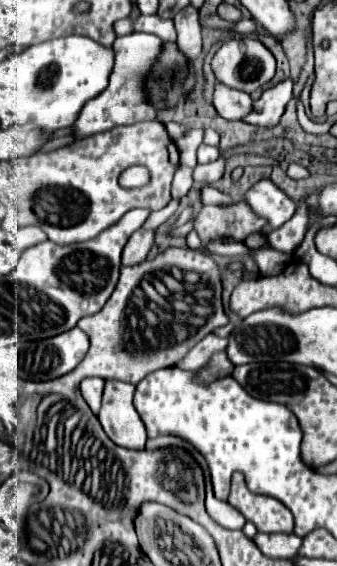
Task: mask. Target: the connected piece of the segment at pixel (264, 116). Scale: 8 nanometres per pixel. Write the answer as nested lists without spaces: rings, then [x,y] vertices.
[[[284,80],[264,90],[262,96],[256,102],[252,102],[252,112],[244,116],[244,122],[262,128],[276,126],[290,100],[292,100],[292,80]]]

